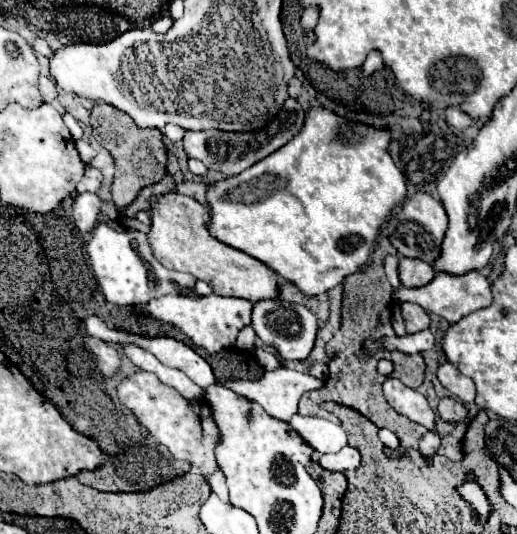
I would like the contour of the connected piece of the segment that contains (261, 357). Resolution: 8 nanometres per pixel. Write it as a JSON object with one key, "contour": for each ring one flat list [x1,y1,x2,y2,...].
{"contour":[[254,350,254,354,256,354,256,360,260,362,260,366,266,368,266,370,276,370,276,368,282,366,282,362,278,360,278,356,272,354,272,352,266,352,266,350]]}

